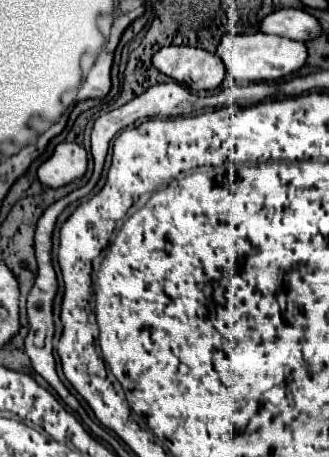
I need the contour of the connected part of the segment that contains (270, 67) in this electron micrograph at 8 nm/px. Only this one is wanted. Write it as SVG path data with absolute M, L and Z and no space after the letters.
M226 34L216 54L222 58L226 70L236 80L236 84L250 84L260 80L282 80L284 76L296 72L306 62L306 44L282 36L268 36L268 34Z

